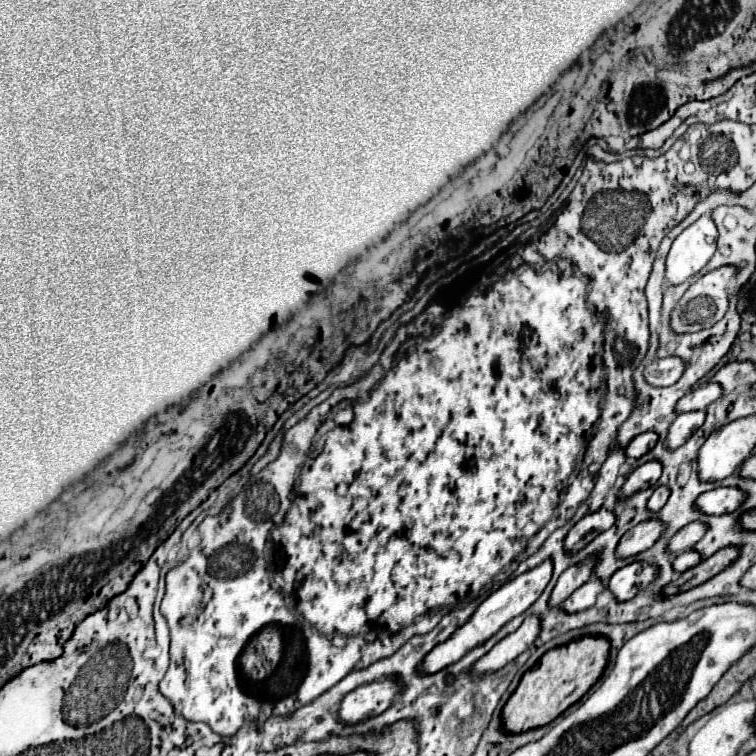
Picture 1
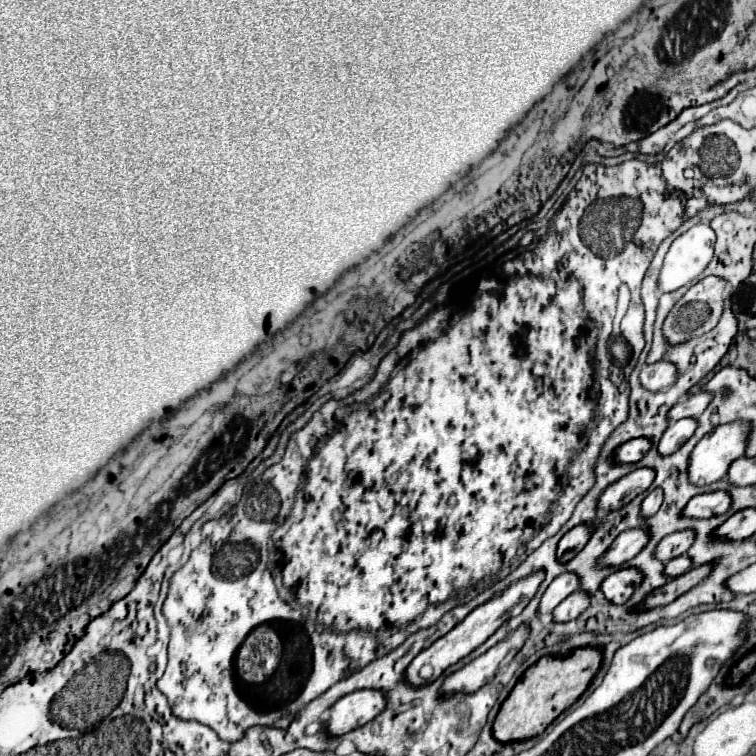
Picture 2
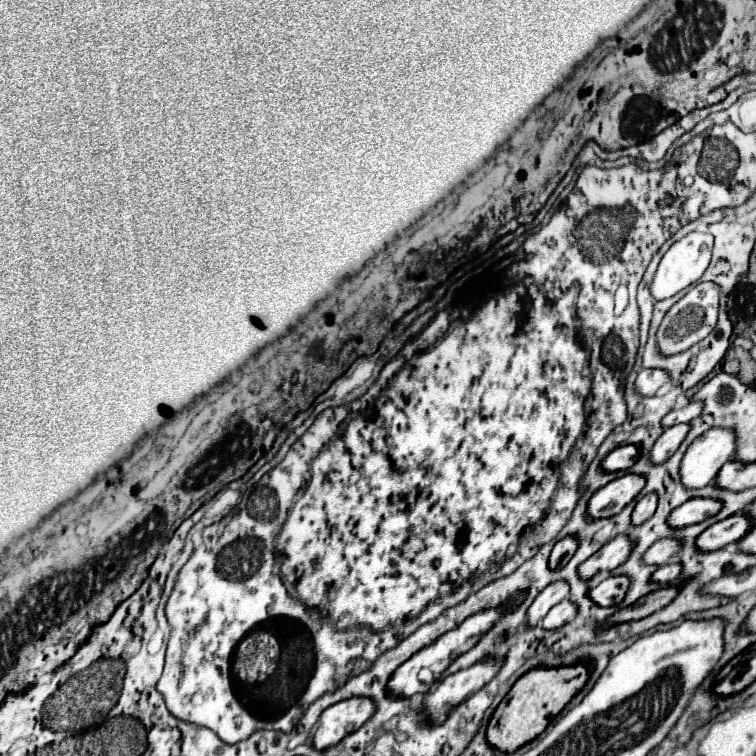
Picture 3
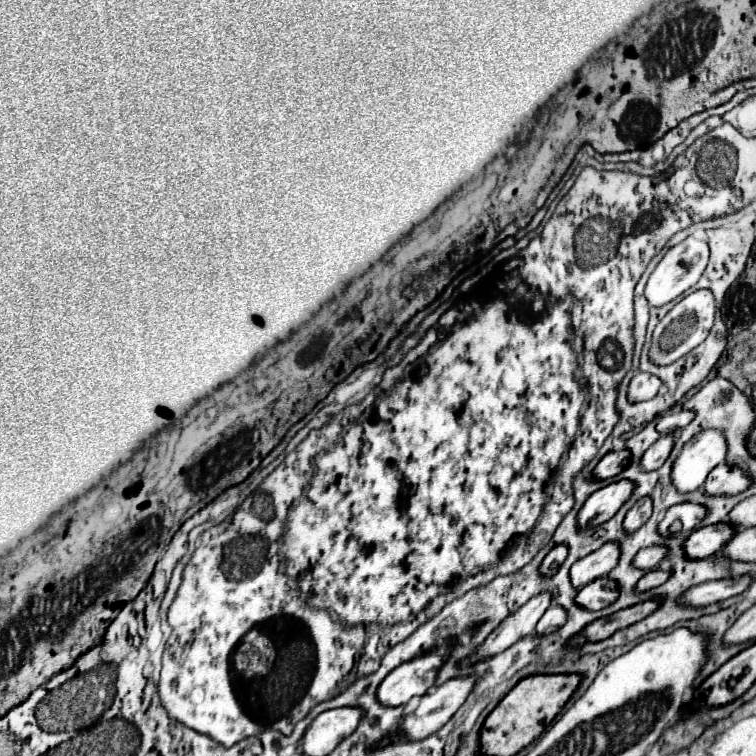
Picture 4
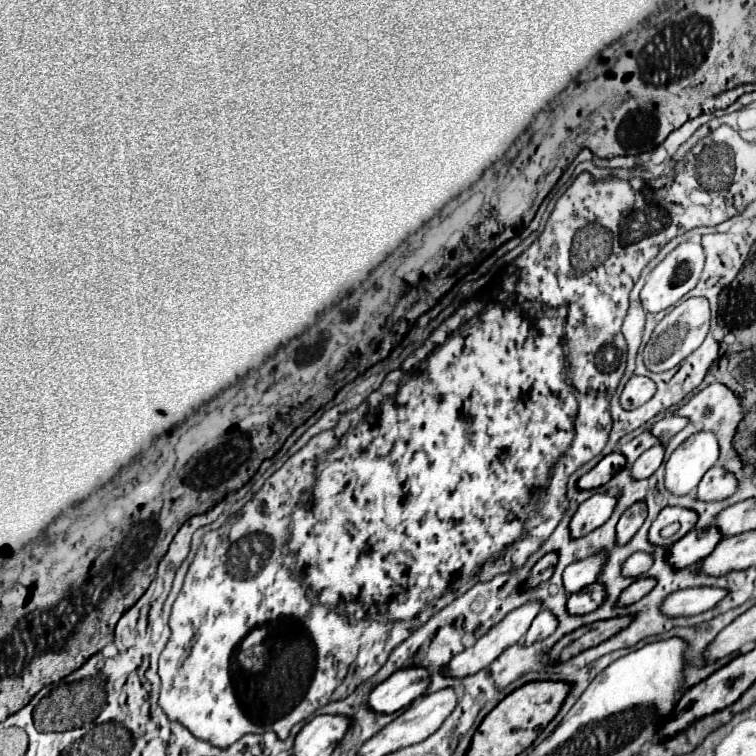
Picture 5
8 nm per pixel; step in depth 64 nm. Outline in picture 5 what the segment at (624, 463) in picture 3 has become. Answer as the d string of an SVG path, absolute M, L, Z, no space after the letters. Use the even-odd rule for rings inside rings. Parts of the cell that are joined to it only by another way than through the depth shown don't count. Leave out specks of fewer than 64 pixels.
M612 452L608 456L604 456L588 474L584 474L578 480L578 488L588 490L588 488L598 488L602 484L606 484L612 476L616 476L616 472L620 472L626 466L626 456L620 452Z

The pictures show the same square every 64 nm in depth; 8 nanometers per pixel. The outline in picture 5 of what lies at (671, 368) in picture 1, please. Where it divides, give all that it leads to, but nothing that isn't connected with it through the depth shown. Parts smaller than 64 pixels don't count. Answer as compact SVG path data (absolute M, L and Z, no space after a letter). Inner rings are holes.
M632 376L628 384L624 386L624 392L620 396L620 402L624 408L632 410L640 404L648 402L656 394L656 384L648 376Z

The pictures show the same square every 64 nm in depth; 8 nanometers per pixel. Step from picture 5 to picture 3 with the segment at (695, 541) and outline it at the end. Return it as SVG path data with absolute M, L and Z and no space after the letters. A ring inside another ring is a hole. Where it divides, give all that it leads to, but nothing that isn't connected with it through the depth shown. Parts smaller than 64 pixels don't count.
M738 512L722 522L716 522L714 526L710 526L708 530L704 530L698 538L698 548L704 550L704 552L712 552L712 550L718 550L726 544L732 544L732 542L738 542L742 540L754 526L754 520L744 512Z

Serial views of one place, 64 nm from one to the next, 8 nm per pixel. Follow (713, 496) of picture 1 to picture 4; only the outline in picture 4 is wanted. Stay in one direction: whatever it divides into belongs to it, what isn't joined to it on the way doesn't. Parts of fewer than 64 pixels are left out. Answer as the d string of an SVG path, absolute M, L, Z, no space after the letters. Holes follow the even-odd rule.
M696 502L676 504L676 506L668 508L664 520L660 522L660 534L668 534L668 528L670 528L676 520L682 522L680 534L688 534L688 532L692 532L692 530L704 520L706 514L708 514L708 508L702 506L702 504L696 504Z

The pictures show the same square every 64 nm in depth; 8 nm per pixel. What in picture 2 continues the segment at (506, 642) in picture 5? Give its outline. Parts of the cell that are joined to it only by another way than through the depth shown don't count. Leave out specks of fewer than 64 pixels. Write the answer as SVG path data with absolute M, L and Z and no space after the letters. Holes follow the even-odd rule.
M564 572L560 574L544 592L538 614L548 614L552 612L566 596L570 596L574 590L580 588L580 578L574 572Z

